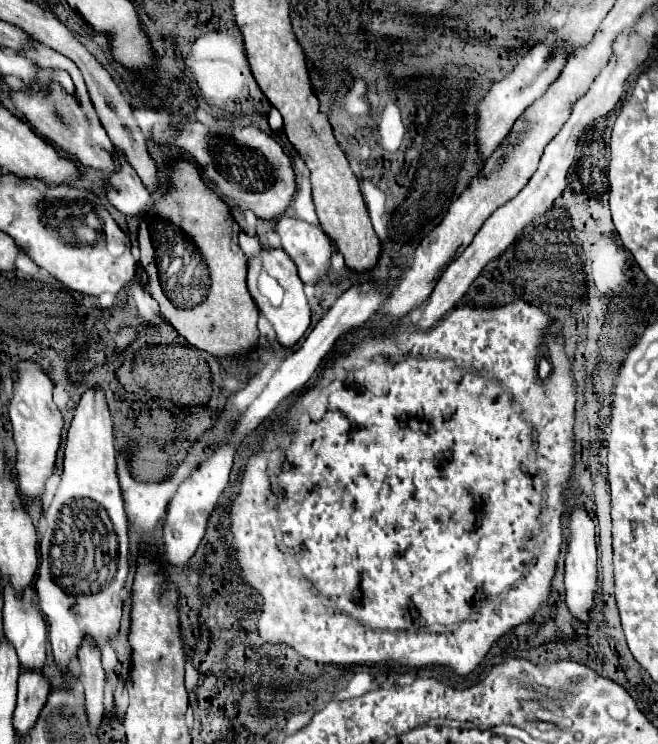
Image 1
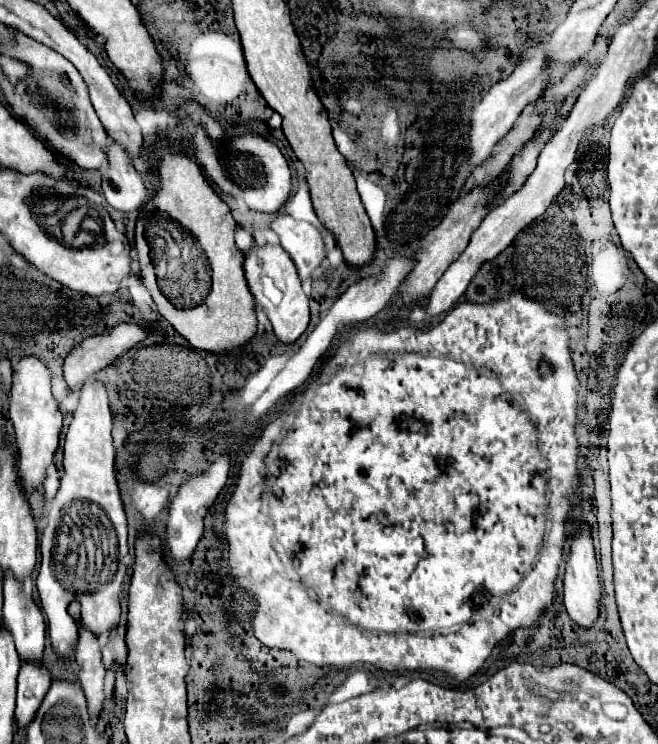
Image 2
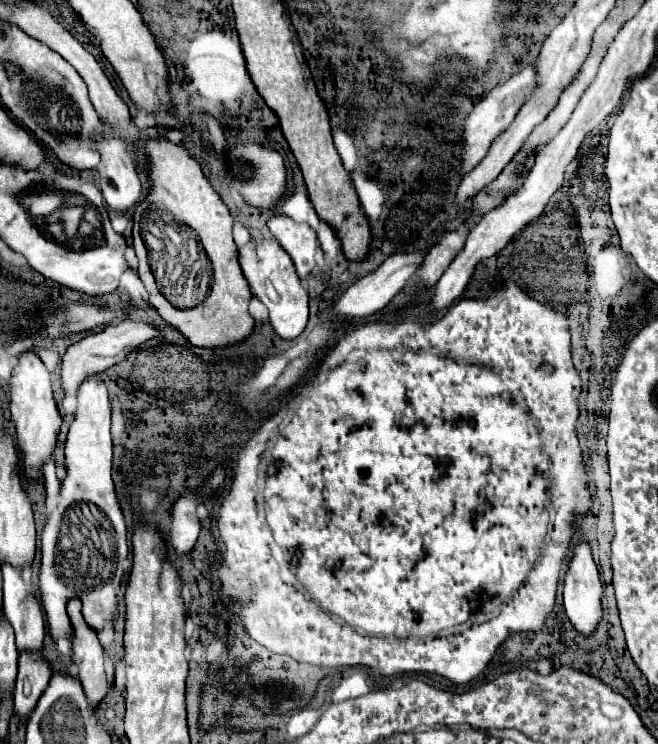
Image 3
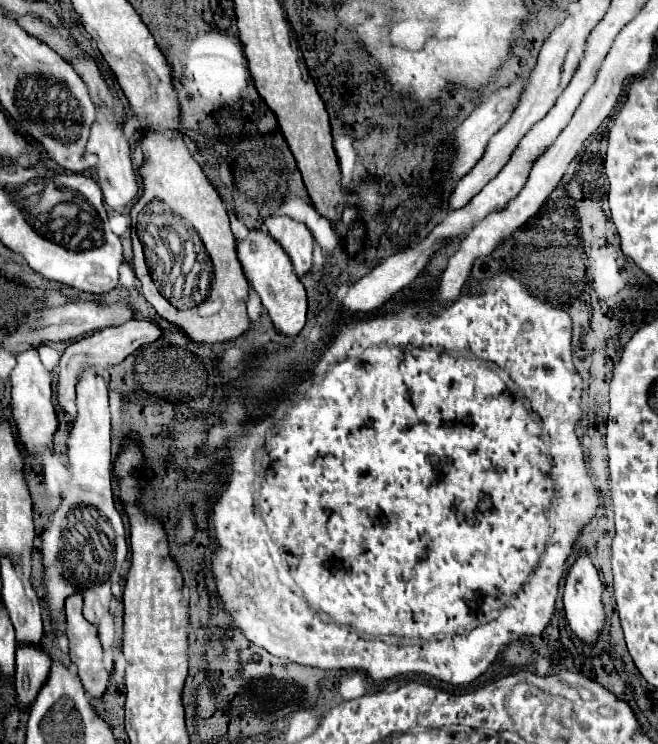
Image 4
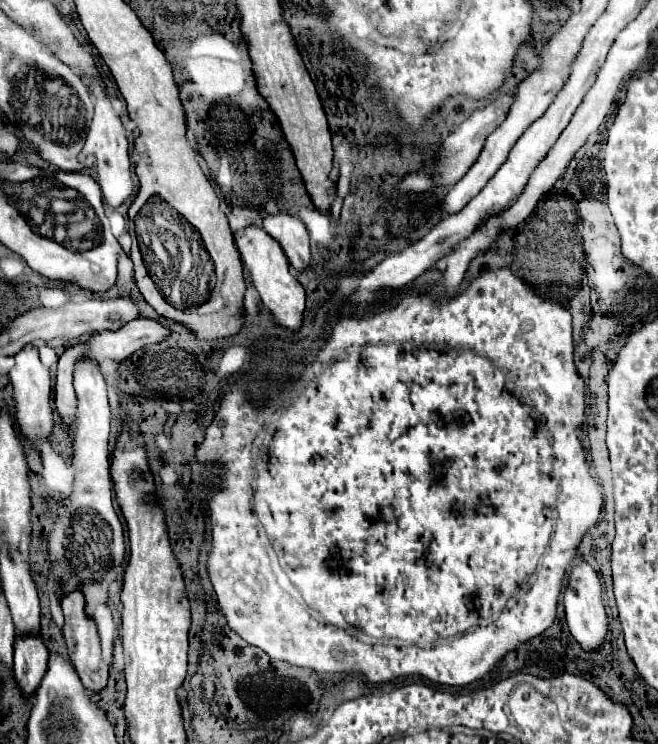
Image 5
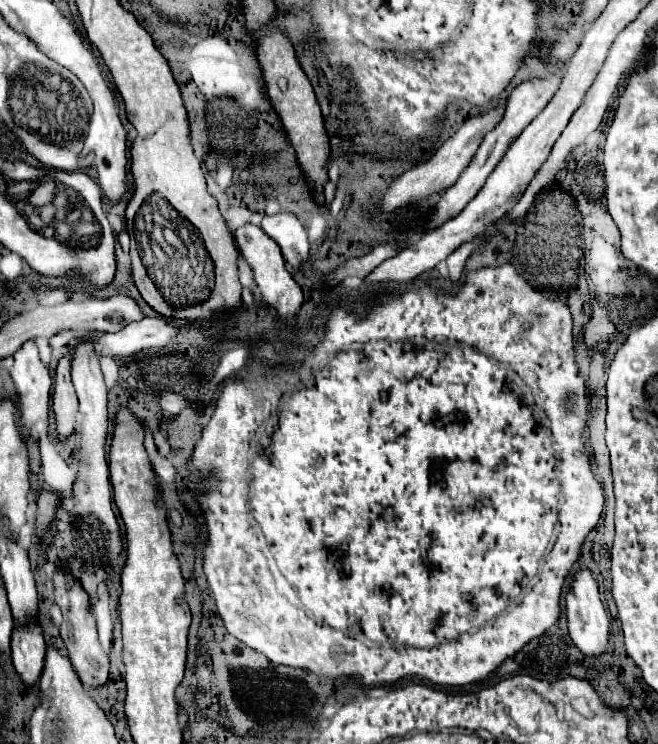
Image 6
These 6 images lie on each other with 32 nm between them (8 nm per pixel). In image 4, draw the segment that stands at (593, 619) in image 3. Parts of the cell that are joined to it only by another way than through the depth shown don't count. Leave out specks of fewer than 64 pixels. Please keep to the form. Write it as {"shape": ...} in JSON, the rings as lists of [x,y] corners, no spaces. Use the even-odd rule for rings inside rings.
{"shape":[[[580,552],[578,560],[572,564],[568,576],[566,576],[566,586],[564,586],[564,610],[566,610],[566,620],[570,624],[570,630],[584,642],[584,644],[596,644],[600,634],[602,634],[602,628],[604,628],[604,618],[606,618],[606,612],[604,612],[604,606],[602,606],[602,596],[604,592],[604,586],[600,582],[600,576],[598,576],[598,570],[592,566],[590,558]]]}

